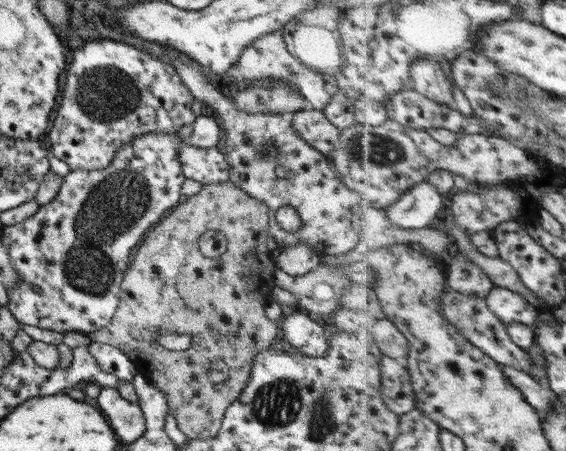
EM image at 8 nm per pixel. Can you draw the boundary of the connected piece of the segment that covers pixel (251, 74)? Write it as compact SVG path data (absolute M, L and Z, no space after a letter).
M279 29L253 40L251 46L247 46L239 54L238 60L226 70L229 82L245 82L245 80L252 82L252 80L256 80L253 84L260 84L281 81L305 98L313 110L321 111L339 89L333 75L313 72L299 63L286 50L281 33L282 29Z

